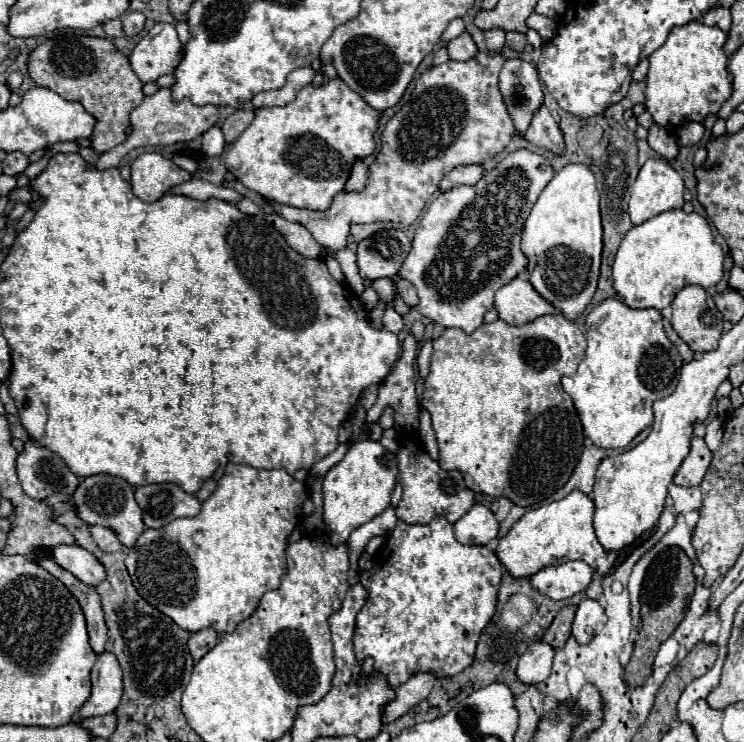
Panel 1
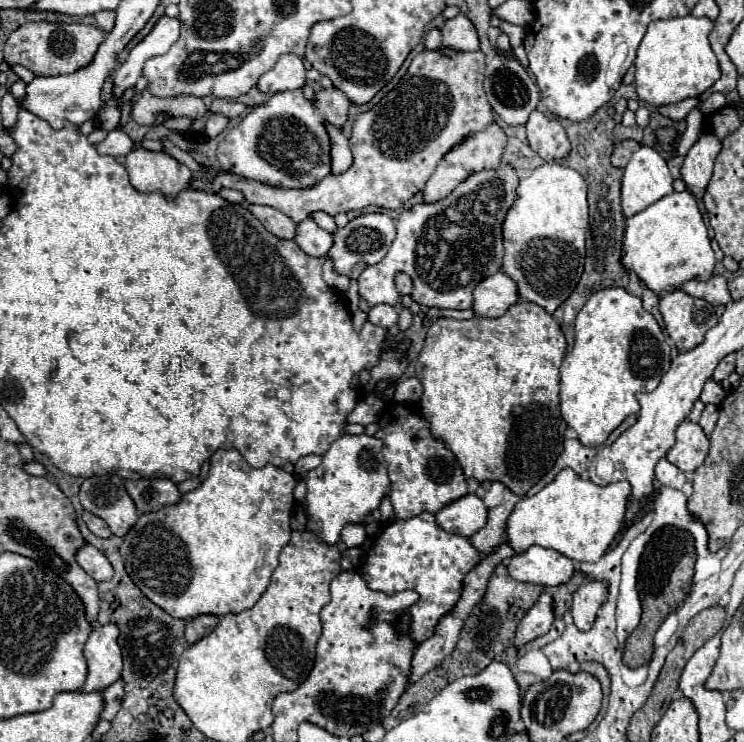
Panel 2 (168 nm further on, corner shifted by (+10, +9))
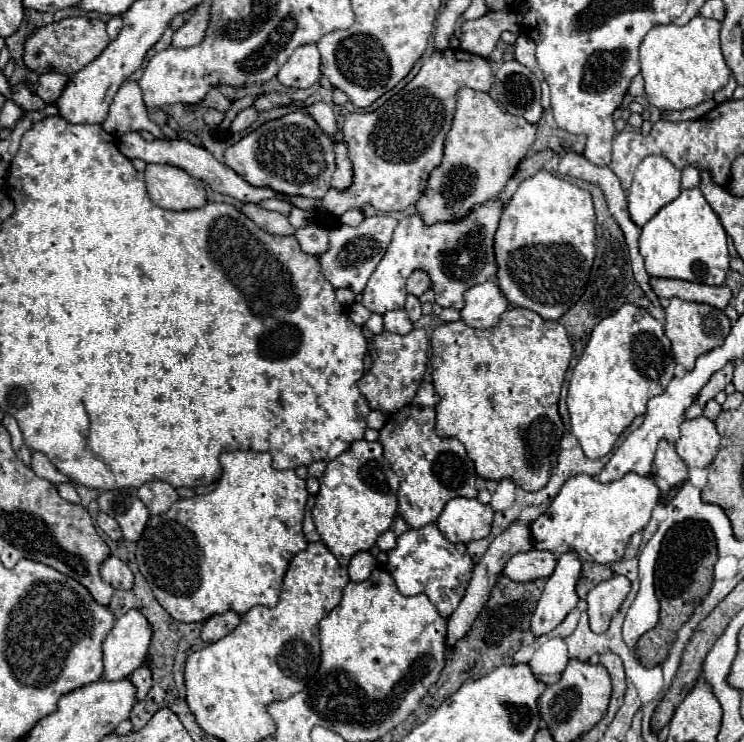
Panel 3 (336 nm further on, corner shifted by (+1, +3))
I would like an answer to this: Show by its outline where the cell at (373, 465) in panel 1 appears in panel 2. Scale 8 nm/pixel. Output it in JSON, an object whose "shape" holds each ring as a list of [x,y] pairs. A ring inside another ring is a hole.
{"shape":[[[344,434],[322,456],[322,464],[306,474],[306,484],[310,530],[324,544],[338,544],[342,528],[346,524],[364,524],[390,490],[386,462],[382,460],[382,440],[368,434]]]}

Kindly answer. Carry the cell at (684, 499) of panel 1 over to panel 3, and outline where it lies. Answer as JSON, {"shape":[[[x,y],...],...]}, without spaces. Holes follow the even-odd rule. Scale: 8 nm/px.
{"shape":[[[659,442],[655,456],[655,474],[665,478],[671,486],[679,486],[687,480],[687,466],[677,456],[675,448],[669,442]]]}

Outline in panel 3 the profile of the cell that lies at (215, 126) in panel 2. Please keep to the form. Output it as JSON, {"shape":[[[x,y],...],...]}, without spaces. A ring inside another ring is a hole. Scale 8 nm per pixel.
{"shape":[[[245,108],[241,110],[235,120],[229,126],[229,132],[243,132],[247,126],[251,126],[251,122],[257,118],[257,110],[255,108]]]}

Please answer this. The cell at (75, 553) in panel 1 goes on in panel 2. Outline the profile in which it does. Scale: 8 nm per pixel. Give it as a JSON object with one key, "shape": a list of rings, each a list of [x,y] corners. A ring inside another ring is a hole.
{"shape":[[[86,544],[84,548],[80,548],[76,552],[76,560],[78,564],[96,580],[96,582],[104,582],[104,580],[110,580],[114,576],[114,568],[112,564],[108,562],[108,558],[98,550],[94,548],[92,544]]]}

